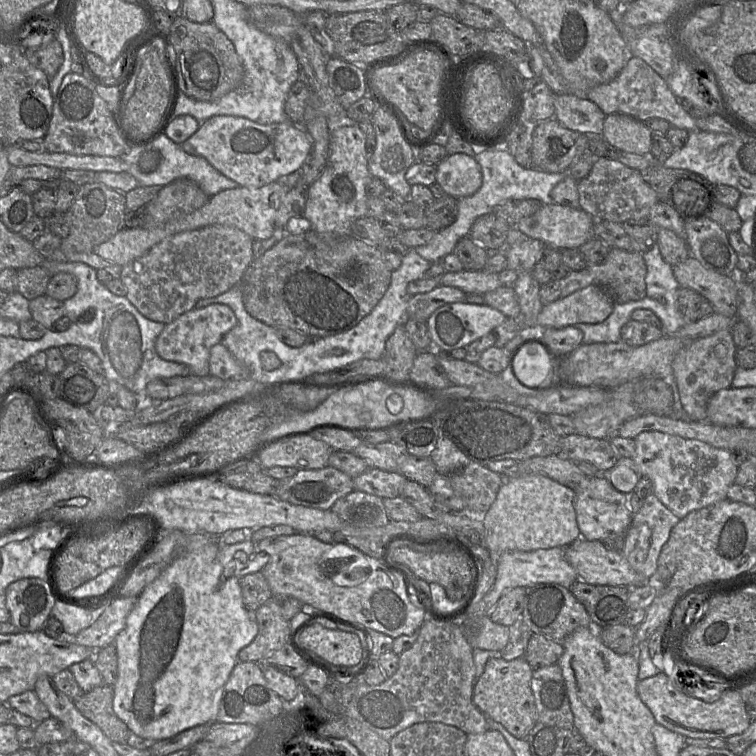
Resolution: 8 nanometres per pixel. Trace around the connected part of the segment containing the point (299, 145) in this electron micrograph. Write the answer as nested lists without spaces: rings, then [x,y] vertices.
[[[218,115],[202,122],[181,147],[190,155],[205,158],[239,186],[258,188],[300,170],[313,142],[303,127],[292,122],[263,125],[244,117]]]

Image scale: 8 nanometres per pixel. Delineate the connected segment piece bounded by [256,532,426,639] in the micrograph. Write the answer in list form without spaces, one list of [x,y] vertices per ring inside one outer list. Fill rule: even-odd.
[[[296,532],[293,535],[267,537],[256,543],[259,551],[269,555],[268,563],[261,570],[275,598],[294,597],[302,604],[309,604],[320,612],[357,622],[369,630],[386,634],[393,639],[412,635],[426,619],[422,609],[408,599],[407,588],[397,573],[388,570],[381,561],[367,556],[344,543],[327,544],[312,534]]]

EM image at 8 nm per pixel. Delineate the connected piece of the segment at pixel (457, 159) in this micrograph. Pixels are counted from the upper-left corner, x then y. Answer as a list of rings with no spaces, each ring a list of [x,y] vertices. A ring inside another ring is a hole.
[[[463,153],[447,155],[436,165],[436,182],[447,195],[456,199],[476,193],[482,186],[479,163]]]

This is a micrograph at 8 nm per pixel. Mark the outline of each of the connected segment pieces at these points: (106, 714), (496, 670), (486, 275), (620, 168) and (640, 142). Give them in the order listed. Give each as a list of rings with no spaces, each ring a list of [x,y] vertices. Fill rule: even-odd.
[[[102,684],[84,692],[79,698],[73,699],[73,702],[82,715],[96,724],[112,742],[127,743],[133,732],[115,714],[113,697],[113,686]]]
[[[492,655],[483,674],[473,686],[475,706],[488,718],[500,723],[517,739],[527,739],[537,721],[535,699],[531,690],[534,670],[522,658],[506,661],[500,655]]]
[[[484,270],[449,272],[439,278],[439,286],[458,288],[466,294],[481,294],[502,286],[498,274]]]
[[[595,158],[589,175],[577,182],[580,208],[595,220],[606,220],[622,224],[627,220],[648,218],[650,209],[659,198],[643,179],[640,171],[632,169],[618,160]]]
[[[620,113],[606,115],[602,137],[619,151],[650,155],[652,130],[631,116]]]

